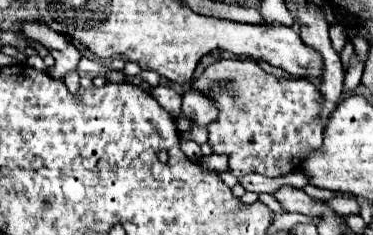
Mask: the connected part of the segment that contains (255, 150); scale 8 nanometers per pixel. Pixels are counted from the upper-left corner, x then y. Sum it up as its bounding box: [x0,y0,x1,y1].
[191,59,323,177]

